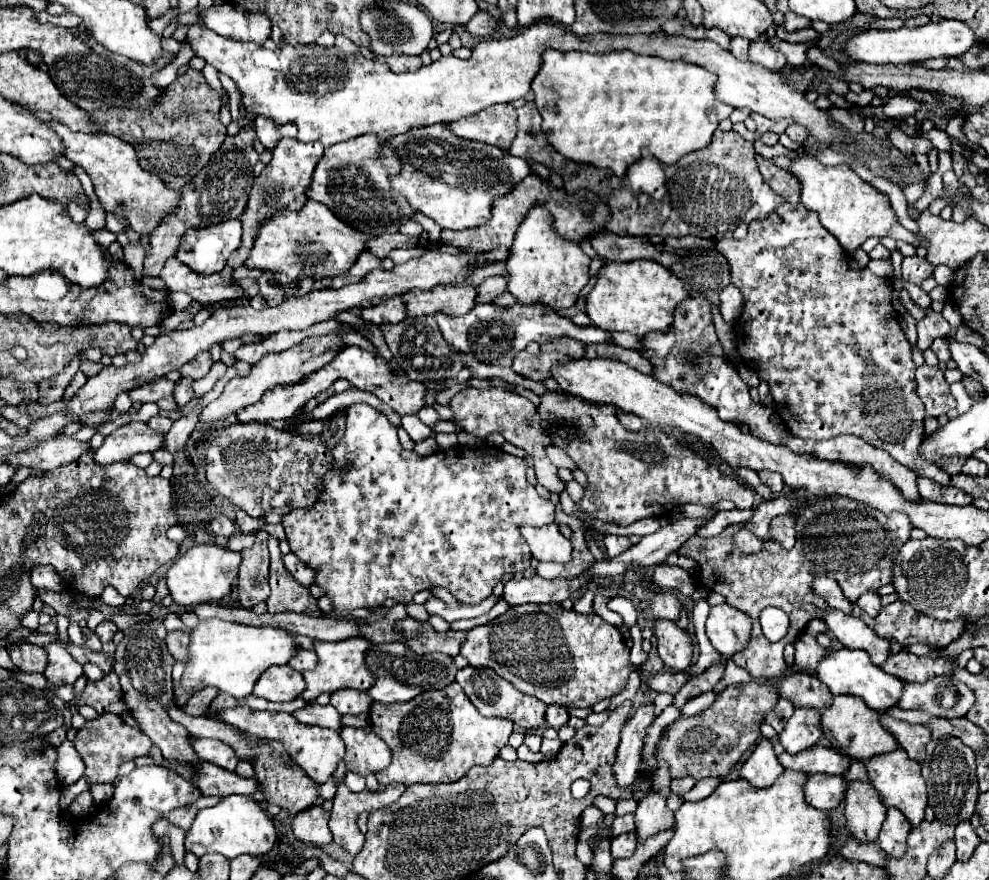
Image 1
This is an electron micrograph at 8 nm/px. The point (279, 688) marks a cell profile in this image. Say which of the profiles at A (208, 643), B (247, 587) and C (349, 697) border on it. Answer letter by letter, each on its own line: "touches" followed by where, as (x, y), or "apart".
A: touches (265, 671)
B: apart
C: apart

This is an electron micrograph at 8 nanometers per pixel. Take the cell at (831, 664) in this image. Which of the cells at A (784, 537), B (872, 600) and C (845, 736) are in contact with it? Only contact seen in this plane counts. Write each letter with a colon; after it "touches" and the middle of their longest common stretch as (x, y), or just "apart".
A: apart
B: apart
C: touches (861, 700)

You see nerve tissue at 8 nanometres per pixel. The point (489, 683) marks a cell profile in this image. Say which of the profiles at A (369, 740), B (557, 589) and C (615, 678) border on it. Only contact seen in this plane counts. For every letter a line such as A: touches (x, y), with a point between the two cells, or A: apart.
A: apart
B: apart
C: touches (510, 682)

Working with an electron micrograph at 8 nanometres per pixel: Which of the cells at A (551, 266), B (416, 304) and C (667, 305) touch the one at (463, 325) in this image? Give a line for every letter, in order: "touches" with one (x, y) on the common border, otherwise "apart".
A: touches (538, 304)
B: touches (455, 315)
C: touches (601, 328)

